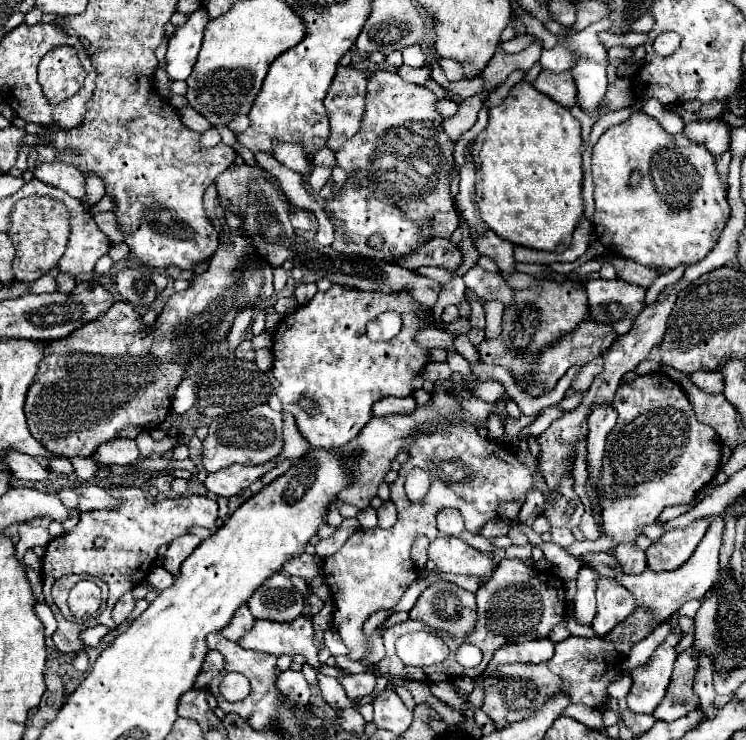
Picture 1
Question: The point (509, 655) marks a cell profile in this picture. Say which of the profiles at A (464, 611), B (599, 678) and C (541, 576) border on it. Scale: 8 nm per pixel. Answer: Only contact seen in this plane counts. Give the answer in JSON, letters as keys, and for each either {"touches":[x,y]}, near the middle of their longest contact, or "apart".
{"A":"apart","B":{"touches":[521,663]},"C":{"touches":[510,643]}}

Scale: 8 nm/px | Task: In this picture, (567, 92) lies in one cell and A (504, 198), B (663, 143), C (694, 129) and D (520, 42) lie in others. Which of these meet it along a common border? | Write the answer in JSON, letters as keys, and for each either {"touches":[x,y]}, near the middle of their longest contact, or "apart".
{"A":{"touches":[549,97]},"B":"apart","C":"apart","D":"apart"}

